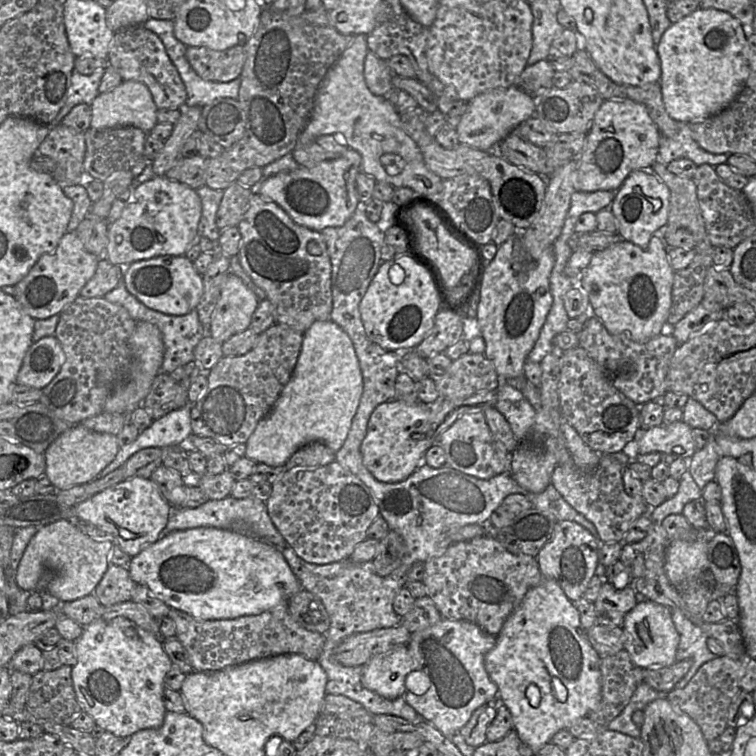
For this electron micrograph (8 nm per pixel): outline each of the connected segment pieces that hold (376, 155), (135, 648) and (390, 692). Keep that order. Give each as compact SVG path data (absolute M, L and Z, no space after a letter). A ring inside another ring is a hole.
M363 34L353 36L349 46L326 72L298 143L308 145L322 135L339 137L361 155L361 171L377 182L387 182L394 188L409 187L416 193L434 196L442 190L443 179L426 166L419 147L402 127L394 104L383 96L373 95L366 86L363 75L368 52L366 37Z
M119 616L110 621L100 618L85 626L75 646L77 663L71 671L73 688L82 711L93 718L96 726L123 739L140 730L162 726L167 711L163 702L165 677L172 665L163 649L163 641L131 620Z
M406 645L373 656L362 669L361 683L386 699L403 696L406 676L416 670L416 664Z

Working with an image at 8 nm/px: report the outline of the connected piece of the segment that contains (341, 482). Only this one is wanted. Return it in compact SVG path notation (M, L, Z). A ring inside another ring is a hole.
M335 460L320 467L294 467L281 473L272 483L266 507L275 528L302 560L321 565L348 559L355 546L367 539L366 532L380 515L369 488Z

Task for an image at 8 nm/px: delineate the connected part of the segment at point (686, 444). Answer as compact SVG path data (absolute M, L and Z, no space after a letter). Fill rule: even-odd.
M682 420L647 429L638 441L638 453L660 452L691 459L696 452L691 430Z

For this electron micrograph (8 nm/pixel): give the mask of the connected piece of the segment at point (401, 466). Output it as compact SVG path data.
M391 399L371 413L360 452L363 465L379 481L396 483L407 479L421 465L426 451L437 441L427 437L430 429L429 404L408 404Z

